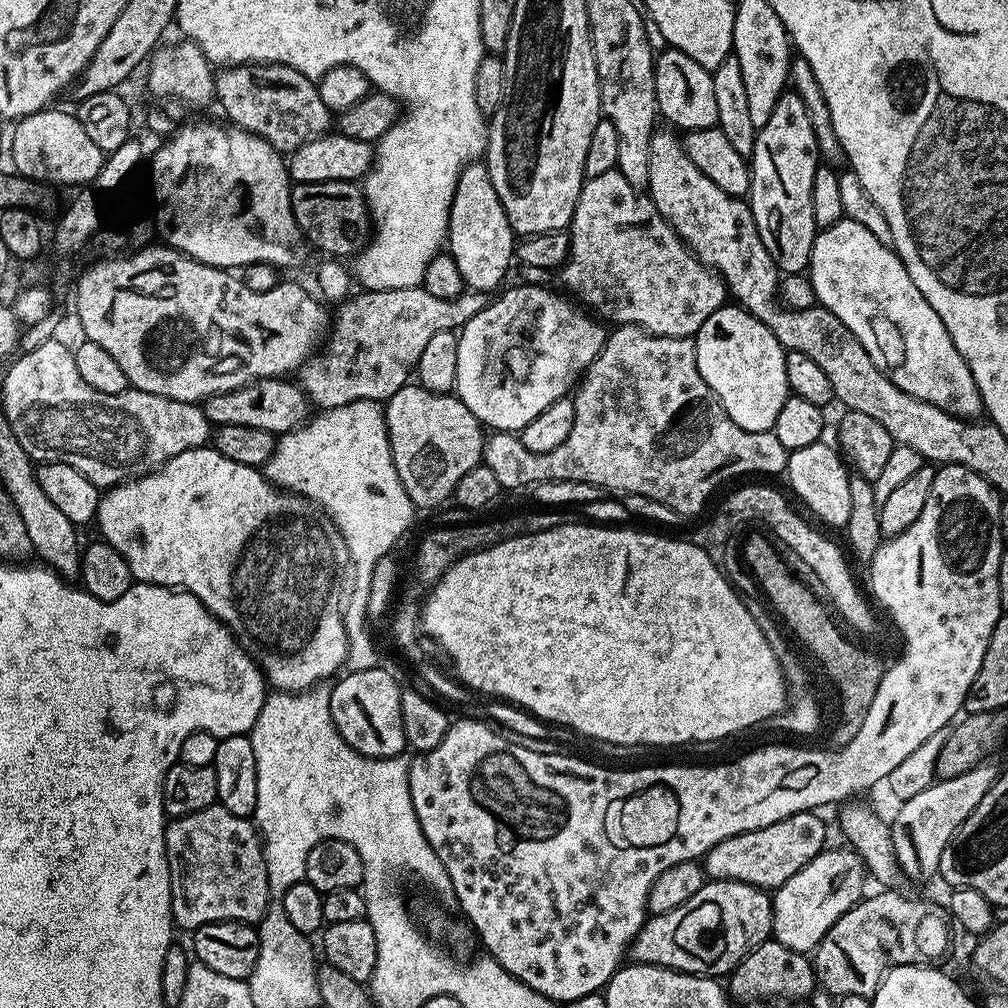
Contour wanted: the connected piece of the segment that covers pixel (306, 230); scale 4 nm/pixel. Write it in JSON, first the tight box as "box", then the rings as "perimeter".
{"box":[291,181,370,258],"perimeter":[[[355,181],[302,183],[291,194],[291,212],[305,241],[334,258],[353,255],[370,234],[370,213],[363,189]]]}

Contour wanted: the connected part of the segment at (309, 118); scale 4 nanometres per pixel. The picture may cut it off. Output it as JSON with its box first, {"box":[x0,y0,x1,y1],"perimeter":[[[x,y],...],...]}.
{"box":[215,64,334,154],"perimeter":[[[237,64],[224,66],[215,73],[216,90],[215,103],[220,103],[220,108],[225,112],[227,119],[233,125],[274,146],[282,154],[291,154],[298,150],[306,142],[310,142],[316,136],[323,136],[333,127],[334,114],[322,102],[316,89],[317,81],[312,80],[304,72],[299,72],[299,67],[291,64]]]}

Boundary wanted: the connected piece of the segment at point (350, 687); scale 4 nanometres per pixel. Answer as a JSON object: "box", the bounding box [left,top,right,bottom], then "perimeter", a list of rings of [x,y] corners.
{"box":[330,666,406,758],"perimeter":[[[383,666],[341,675],[332,684],[330,714],[334,718],[334,726],[338,726],[338,734],[342,734],[344,741],[354,750],[358,750],[358,754],[386,758],[399,756],[405,751],[406,730],[402,730],[402,684],[399,684]]]}

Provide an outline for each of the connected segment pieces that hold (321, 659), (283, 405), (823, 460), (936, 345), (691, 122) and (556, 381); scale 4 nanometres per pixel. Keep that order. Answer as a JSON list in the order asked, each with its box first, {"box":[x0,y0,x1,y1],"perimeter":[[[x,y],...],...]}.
[{"box":[95,446,350,692],"perimeter":[[[215,446],[186,450],[170,458],[161,468],[156,468],[153,472],[137,476],[135,480],[125,480],[115,488],[107,489],[101,495],[95,523],[100,524],[100,532],[104,535],[101,536],[103,543],[114,546],[114,550],[118,550],[122,558],[126,558],[126,566],[130,566],[133,581],[142,584],[161,584],[163,588],[175,588],[194,594],[194,598],[203,602],[212,611],[212,615],[231,630],[240,647],[255,660],[273,689],[281,692],[304,692],[318,683],[335,677],[345,667],[349,646],[348,635],[344,629],[342,596],[340,600],[340,575],[343,574],[344,568],[346,572],[350,564],[346,542],[338,526],[326,515],[323,508],[302,495],[271,484],[260,468],[242,466],[242,462],[226,458]]]},{"box":[202,378,310,434],"perimeter":[[[288,378],[255,380],[253,384],[208,397],[202,407],[209,425],[250,426],[254,430],[270,430],[273,434],[294,431],[309,419],[310,401],[299,383],[290,381]]]},{"box":[786,442,850,529],"perimeter":[[[821,442],[802,446],[802,450],[794,450],[788,454],[788,466],[786,477],[788,484],[792,487],[792,492],[821,520],[824,524],[829,524],[832,528],[843,529],[850,518],[850,482],[848,481],[850,472],[846,467],[839,451],[831,443]]]},{"box":[806,218,984,418],"perimeter":[[[845,218],[834,226],[819,229],[806,275],[814,286],[819,307],[833,312],[850,329],[854,338],[862,342],[866,354],[870,354],[874,366],[888,375],[894,386],[955,416],[976,418],[984,412],[984,400],[974,382],[974,374],[970,374],[970,366],[962,354],[958,354],[958,346],[954,346],[942,318],[938,318],[934,306],[926,302],[922,290],[914,286],[914,278],[910,278],[900,257],[889,245],[878,242],[866,226],[858,226],[858,222]]]},{"box":[654,47,718,133],"perimeter":[[[665,47],[663,51],[655,57],[654,60],[654,94],[656,95],[656,107],[659,115],[669,120],[671,127],[681,130],[685,133],[694,130],[706,130],[707,128],[715,128],[718,125],[718,105],[714,98],[714,82],[712,81],[712,73],[707,72],[702,66],[698,66],[698,62],[694,62],[694,58],[690,58],[690,54],[682,54],[682,50],[677,48]]]},{"box":[454,284,606,434],"perimeter":[[[540,284],[507,288],[459,329],[458,374],[454,392],[481,424],[497,432],[519,434],[526,425],[534,422],[534,418],[538,418],[538,414],[542,414],[542,410],[546,410],[546,406],[554,406],[554,402],[577,387],[585,370],[604,348],[606,328],[599,319],[593,318],[559,291],[551,292]]]}]

